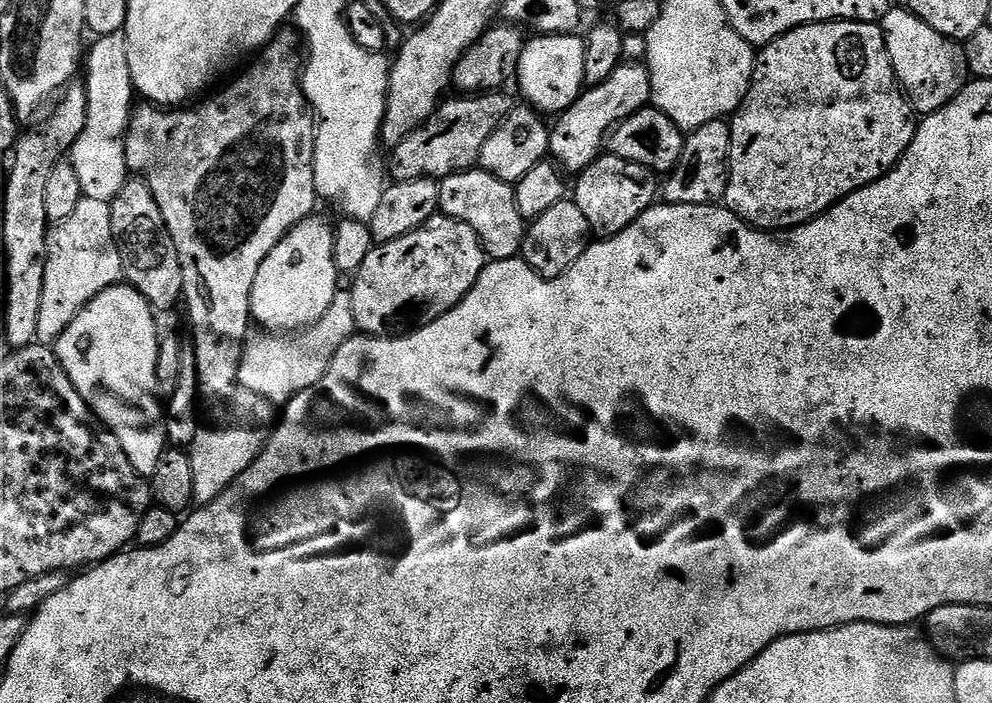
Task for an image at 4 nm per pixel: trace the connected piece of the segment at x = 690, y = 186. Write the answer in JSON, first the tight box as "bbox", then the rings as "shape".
{"bbox":[662,119,732,206],"shape":[[[727,119],[706,122],[693,132],[687,133],[682,154],[678,162],[667,173],[662,184],[662,200],[678,206],[702,206],[720,204],[728,185],[728,151],[732,141],[732,130]]]}

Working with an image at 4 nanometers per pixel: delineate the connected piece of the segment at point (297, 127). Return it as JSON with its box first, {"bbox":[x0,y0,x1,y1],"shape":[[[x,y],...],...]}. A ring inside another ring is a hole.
{"bbox":[124,30,318,400],"shape":[[[289,30],[281,31],[279,34],[272,37],[272,41],[268,44],[268,47],[263,49],[262,57],[268,64],[252,64],[240,77],[237,78],[233,84],[228,84],[224,89],[221,90],[217,96],[209,95],[207,98],[209,100],[201,99],[199,102],[193,103],[191,106],[173,106],[171,108],[161,108],[157,105],[150,104],[147,102],[141,103],[140,105],[133,107],[132,117],[128,123],[128,129],[124,135],[124,153],[126,154],[126,162],[128,163],[129,173],[135,174],[139,179],[145,180],[150,186],[150,190],[154,194],[154,202],[158,202],[158,210],[162,210],[162,218],[166,222],[166,226],[170,230],[170,238],[174,242],[176,247],[176,253],[178,254],[178,262],[182,266],[182,282],[184,283],[184,294],[183,299],[188,300],[188,320],[192,323],[192,337],[190,337],[190,343],[196,350],[196,365],[198,366],[198,378],[200,379],[200,390],[199,395],[204,396],[208,400],[224,400],[228,395],[237,389],[236,378],[238,376],[238,370],[240,369],[240,363],[244,357],[244,344],[248,341],[250,335],[250,327],[253,323],[252,318],[252,307],[250,306],[250,298],[252,297],[252,291],[254,290],[254,278],[258,278],[258,266],[262,266],[262,262],[266,258],[266,254],[270,254],[270,250],[274,250],[274,246],[278,246],[278,242],[292,229],[295,224],[300,224],[303,220],[309,219],[313,215],[312,212],[318,205],[318,197],[316,194],[316,187],[314,186],[314,146],[316,145],[316,121],[312,115],[312,110],[308,106],[308,100],[304,96],[304,90],[302,87],[302,60],[301,57],[296,57],[296,40],[298,44],[298,36],[295,31],[288,32]]]}

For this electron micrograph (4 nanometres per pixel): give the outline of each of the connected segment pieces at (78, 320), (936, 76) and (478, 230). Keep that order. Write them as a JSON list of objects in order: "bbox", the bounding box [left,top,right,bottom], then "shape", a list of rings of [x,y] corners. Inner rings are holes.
[{"bbox":[54,282,168,478],"shape":[[[121,282],[102,290],[83,310],[62,330],[56,339],[54,351],[60,360],[62,370],[74,382],[74,390],[86,402],[86,406],[96,415],[96,419],[118,438],[130,466],[139,476],[151,478],[158,467],[158,458],[166,450],[168,435],[164,429],[164,408],[161,397],[156,395],[156,370],[158,368],[158,346],[160,332],[156,328],[157,313],[146,302],[137,288],[127,282]]]},{"bbox":[879,6,970,117],"shape":[[[892,6],[884,19],[879,21],[879,26],[884,32],[886,50],[890,54],[896,82],[907,96],[913,113],[926,117],[946,107],[969,83],[970,73],[963,47],[948,36],[938,34],[938,30],[922,22],[922,18],[904,8]]]},{"bbox":[439,166,526,260],"shape":[[[477,166],[439,181],[440,212],[458,222],[466,222],[482,242],[492,260],[510,260],[521,255],[526,221],[518,214],[516,189]]]}]

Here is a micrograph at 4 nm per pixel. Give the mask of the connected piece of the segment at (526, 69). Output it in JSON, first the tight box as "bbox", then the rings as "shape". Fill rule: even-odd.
{"bbox":[515,35,584,114],"shape":[[[533,35],[520,51],[520,61],[516,64],[515,83],[520,83],[520,92],[527,103],[541,114],[559,114],[565,112],[580,97],[584,82],[584,40],[579,35],[542,36]]]}

